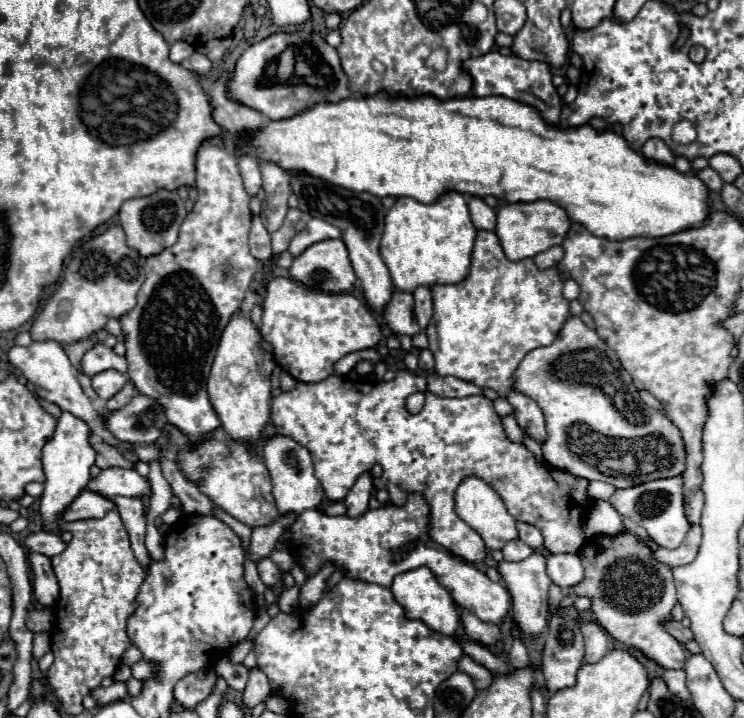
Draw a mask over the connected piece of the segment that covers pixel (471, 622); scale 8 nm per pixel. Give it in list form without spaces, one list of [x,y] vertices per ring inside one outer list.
[[[463,612],[461,622],[463,622],[463,628],[465,628],[467,636],[473,638],[475,642],[491,646],[499,638],[499,628],[495,624],[485,624],[479,618],[475,618],[471,612]]]

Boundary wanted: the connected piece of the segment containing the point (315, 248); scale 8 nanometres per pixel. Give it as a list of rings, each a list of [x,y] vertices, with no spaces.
[[[321,240],[293,260],[291,276],[319,292],[347,292],[357,276],[343,240]]]

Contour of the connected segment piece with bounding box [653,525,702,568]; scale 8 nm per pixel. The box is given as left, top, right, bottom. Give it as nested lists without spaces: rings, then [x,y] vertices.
[[[692,525],[683,544],[675,550],[667,550],[667,548],[653,548],[653,558],[667,564],[667,566],[683,566],[689,564],[699,550],[701,544],[702,530],[700,525]]]

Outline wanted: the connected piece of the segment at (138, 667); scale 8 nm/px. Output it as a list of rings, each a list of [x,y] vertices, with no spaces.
[[[139,660],[131,666],[131,674],[137,678],[137,680],[145,680],[145,678],[151,678],[155,674],[155,666],[145,662],[145,660]]]

